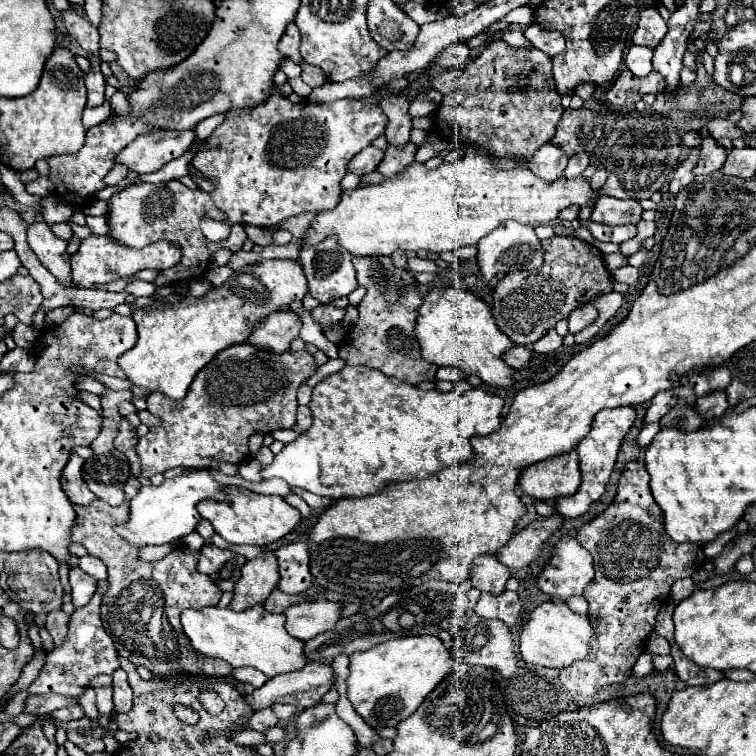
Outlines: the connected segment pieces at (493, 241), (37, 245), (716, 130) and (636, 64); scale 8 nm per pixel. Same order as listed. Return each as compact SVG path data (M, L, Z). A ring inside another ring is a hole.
M506 221L504 225L490 231L478 243L478 263L480 263L480 273L486 279L492 279L496 273L534 271L534 269L540 269L544 263L544 249L542 249L540 239L536 237L532 227L518 225L516 221Z
M34 221L34 223L28 225L28 245L30 245L30 249L38 255L40 263L42 263L62 285L66 285L66 287L72 285L72 283L70 283L70 259L68 259L68 251L66 251L68 241L58 239L58 237L52 233L52 229L50 229L50 225L48 225L46 221Z
M712 119L710 123L706 123L706 129L708 133L714 137L714 139L720 139L720 137L728 137L728 139L742 139L744 137L744 131L734 127L732 121L726 121L726 119Z
M630 47L626 55L626 67L636 75L636 77L646 77L652 71L652 53L646 47Z

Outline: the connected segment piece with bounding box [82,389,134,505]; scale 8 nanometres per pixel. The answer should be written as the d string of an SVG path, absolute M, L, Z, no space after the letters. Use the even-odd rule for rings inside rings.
M108 389L106 395L102 395L102 417L104 417L104 425L102 425L102 431L100 435L94 439L94 443L90 445L94 455L84 463L82 467L82 475L84 475L84 481L88 483L88 487L98 495L102 497L102 501L108 501L110 505L120 505L124 501L124 483L130 479L130 463L126 459L124 453L120 453L116 447L114 447L114 437L118 435L118 423L120 423L120 413L118 413L118 403L122 401L128 401L132 399L132 391L112 391Z

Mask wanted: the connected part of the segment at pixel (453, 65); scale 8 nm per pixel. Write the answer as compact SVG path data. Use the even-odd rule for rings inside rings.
M452 45L440 53L436 63L444 69L464 69L470 63L470 49L468 45Z

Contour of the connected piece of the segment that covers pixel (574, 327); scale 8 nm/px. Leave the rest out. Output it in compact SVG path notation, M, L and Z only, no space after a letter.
M584 305L584 309L576 309L576 311L570 315L570 319L568 319L568 323L570 323L570 333L574 335L574 333L582 331L582 329L588 327L596 317L598 317L598 311L596 311L594 305Z

